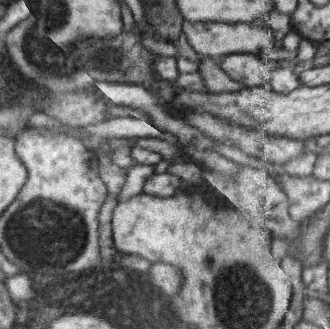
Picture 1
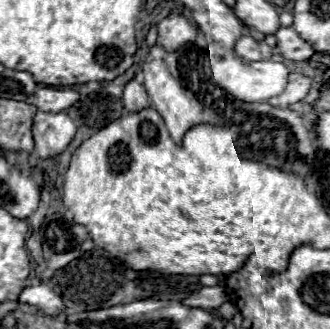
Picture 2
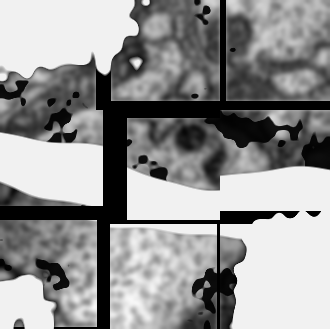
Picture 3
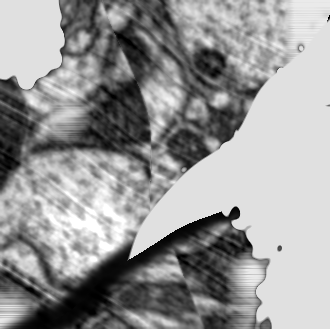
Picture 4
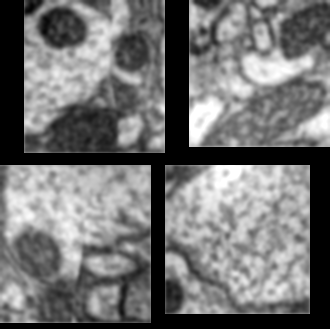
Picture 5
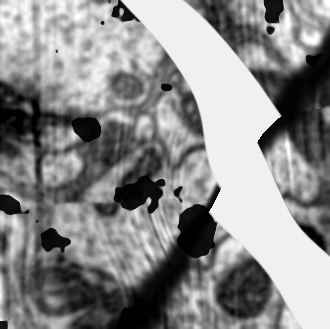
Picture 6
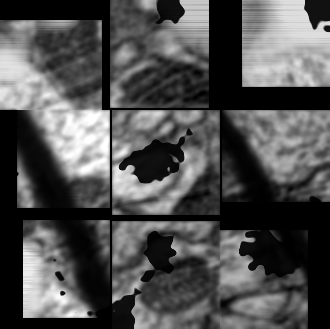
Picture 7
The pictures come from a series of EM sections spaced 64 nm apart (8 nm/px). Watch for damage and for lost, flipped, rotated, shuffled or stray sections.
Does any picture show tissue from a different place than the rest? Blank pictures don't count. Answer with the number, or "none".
1

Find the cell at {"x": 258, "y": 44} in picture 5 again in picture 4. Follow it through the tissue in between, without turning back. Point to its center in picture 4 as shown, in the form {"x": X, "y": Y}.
{"x": 81, "y": 40}

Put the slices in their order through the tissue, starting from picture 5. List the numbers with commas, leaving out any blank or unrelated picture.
5, 3, 2, 6, 4, 7

